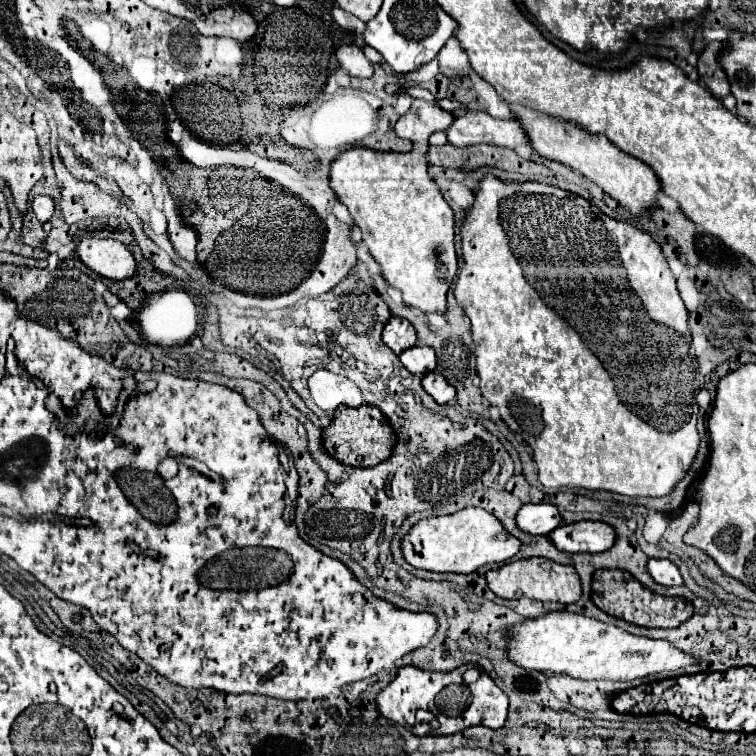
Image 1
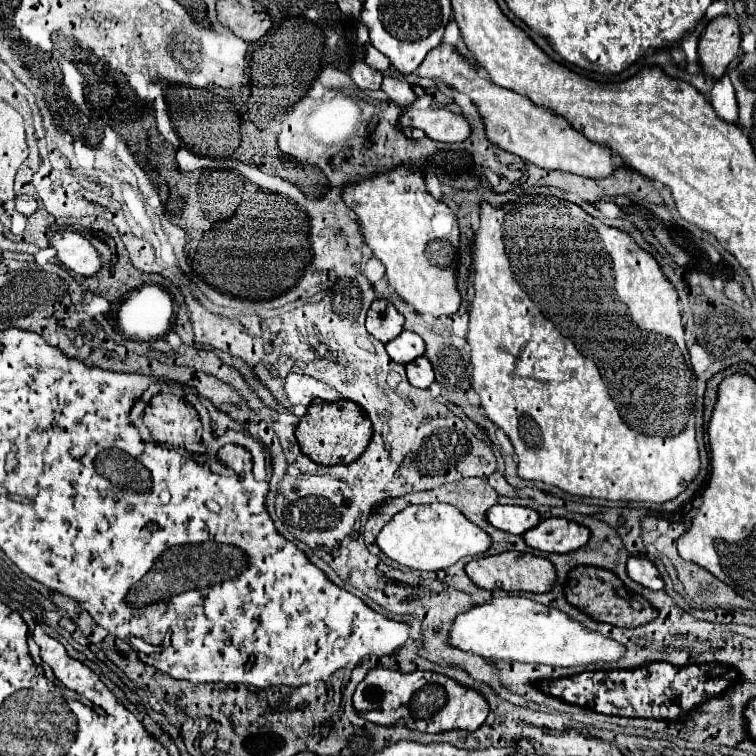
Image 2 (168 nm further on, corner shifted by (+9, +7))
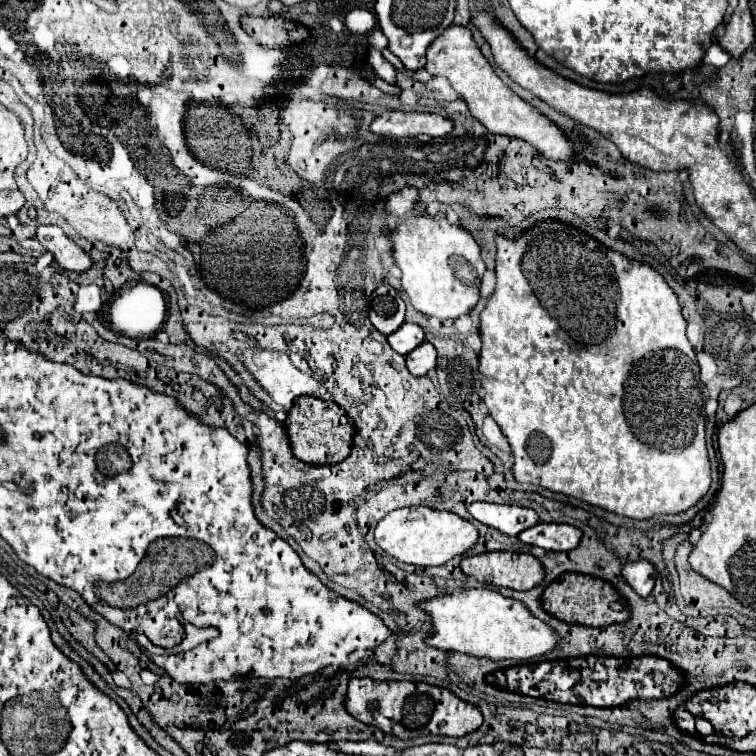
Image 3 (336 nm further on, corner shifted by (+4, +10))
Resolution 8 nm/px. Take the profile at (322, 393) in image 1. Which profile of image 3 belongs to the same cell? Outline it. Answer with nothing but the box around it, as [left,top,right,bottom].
[239,348,331,412]

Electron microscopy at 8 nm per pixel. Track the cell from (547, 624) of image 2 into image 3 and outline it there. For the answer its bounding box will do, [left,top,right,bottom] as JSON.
[419,588,561,662]

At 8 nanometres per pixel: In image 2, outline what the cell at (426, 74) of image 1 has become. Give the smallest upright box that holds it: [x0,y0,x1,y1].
[418,43,618,179]

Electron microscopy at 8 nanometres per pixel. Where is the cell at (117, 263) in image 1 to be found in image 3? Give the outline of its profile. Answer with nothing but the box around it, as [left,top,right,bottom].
[35,226,93,272]

